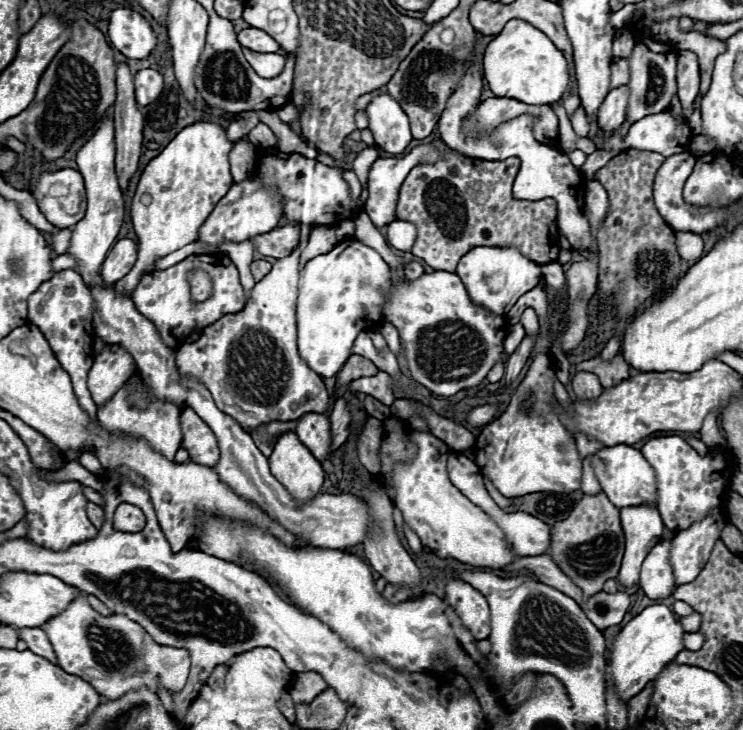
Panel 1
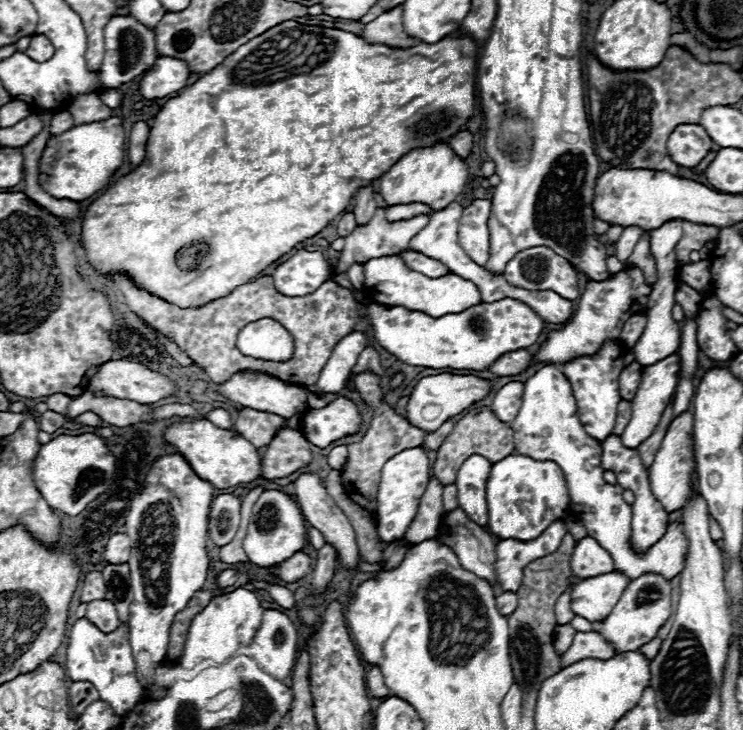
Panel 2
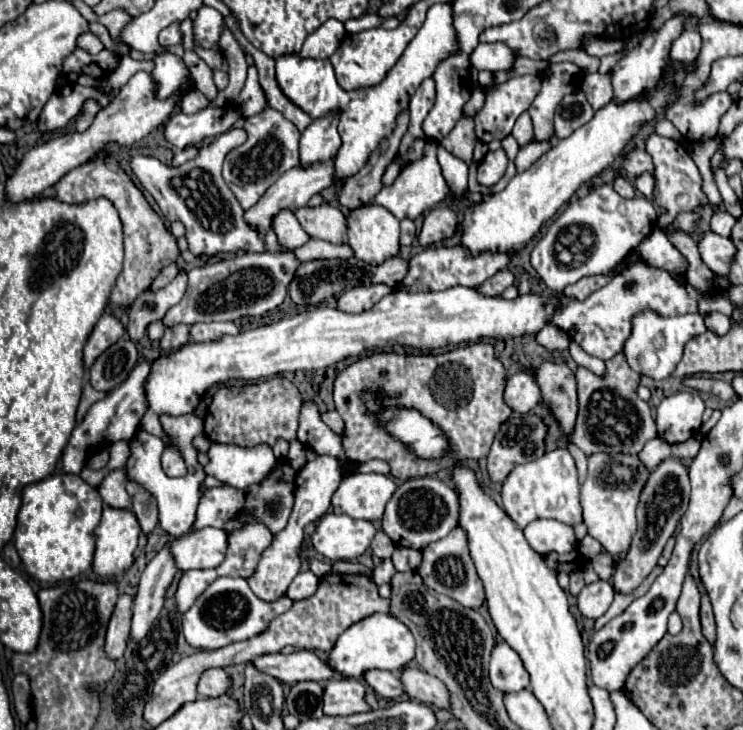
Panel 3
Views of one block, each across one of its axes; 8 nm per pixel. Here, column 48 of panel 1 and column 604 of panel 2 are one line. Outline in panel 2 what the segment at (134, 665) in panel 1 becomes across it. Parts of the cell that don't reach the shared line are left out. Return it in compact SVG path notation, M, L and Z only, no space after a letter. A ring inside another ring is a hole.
M646 574L636 580L632 580L626 590L622 592L618 604L612 608L612 612L596 626L596 632L600 632L616 650L616 654L622 652L636 652L640 646L656 638L656 632L662 628L662 624L670 618L670 582L656 574Z

